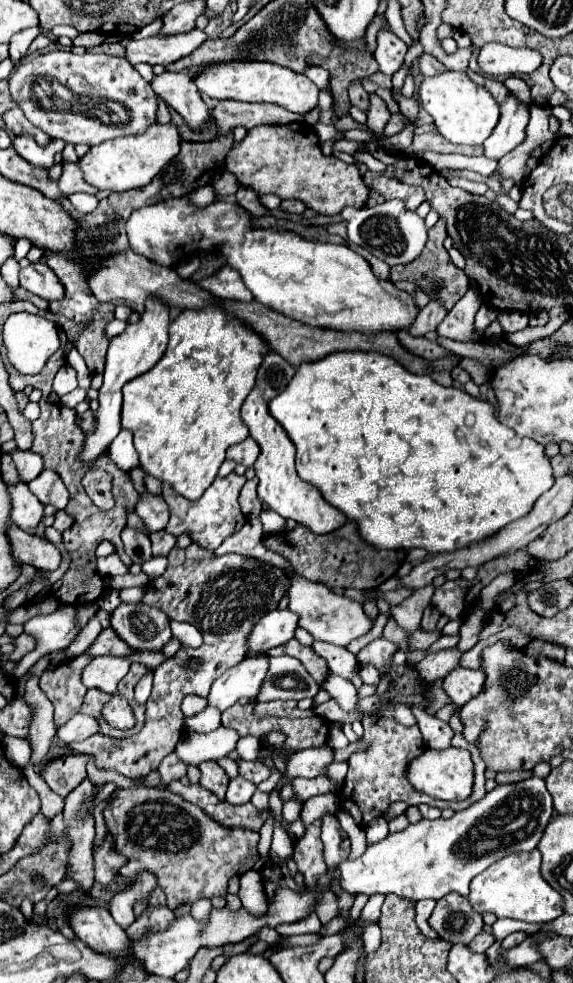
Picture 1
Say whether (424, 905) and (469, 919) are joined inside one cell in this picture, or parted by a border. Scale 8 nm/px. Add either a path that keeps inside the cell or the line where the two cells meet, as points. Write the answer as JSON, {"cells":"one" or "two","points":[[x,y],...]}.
{"cells":"two","points":[[436,901],[436,906],[429,916],[428,923],[437,932],[438,937]]}

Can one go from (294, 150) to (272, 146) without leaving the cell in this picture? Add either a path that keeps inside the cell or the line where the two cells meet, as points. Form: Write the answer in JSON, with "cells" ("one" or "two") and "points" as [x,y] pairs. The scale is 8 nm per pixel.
{"cells":"one","points":[[283,146]]}

